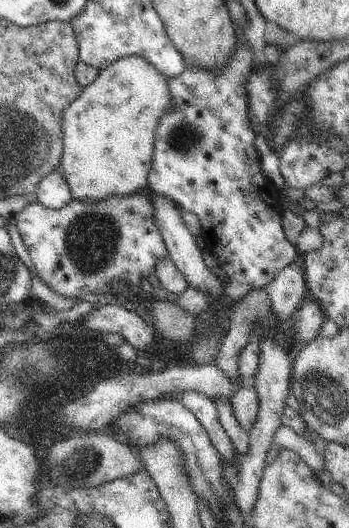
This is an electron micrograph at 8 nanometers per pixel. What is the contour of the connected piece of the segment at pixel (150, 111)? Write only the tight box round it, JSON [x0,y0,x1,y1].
[59,56,173,204]

